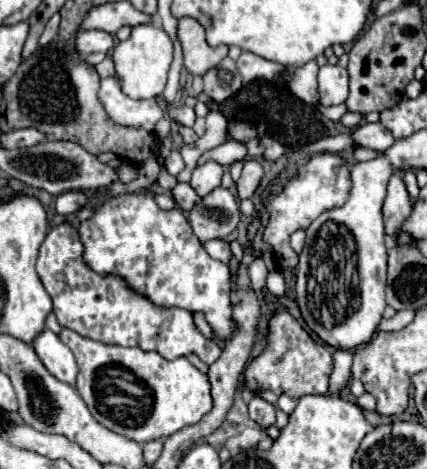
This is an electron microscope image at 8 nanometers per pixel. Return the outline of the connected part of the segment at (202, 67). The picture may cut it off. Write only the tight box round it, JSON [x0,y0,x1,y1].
[178,18,228,76]

